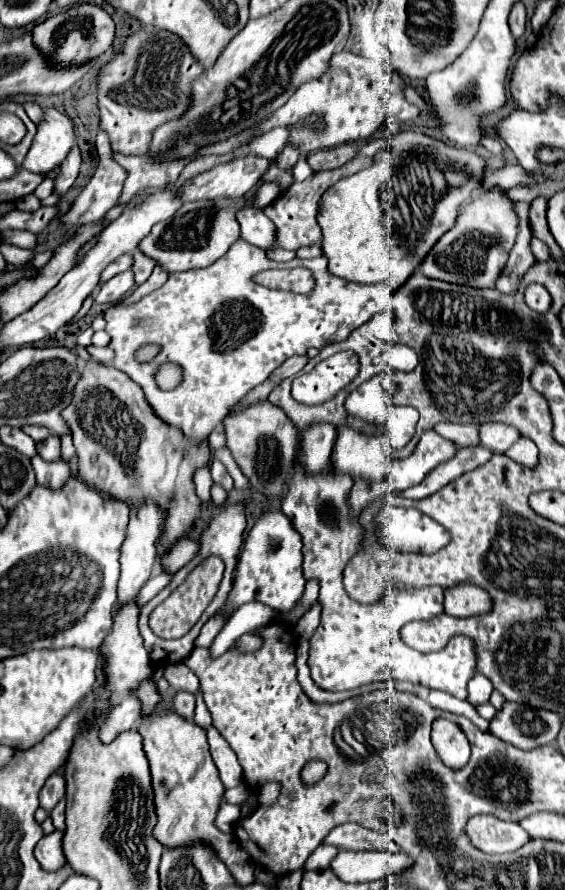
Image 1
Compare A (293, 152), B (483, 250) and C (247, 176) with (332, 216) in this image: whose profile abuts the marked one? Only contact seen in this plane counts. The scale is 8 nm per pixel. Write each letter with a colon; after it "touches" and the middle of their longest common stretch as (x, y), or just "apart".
A: apart
B: touches (446, 231)
C: apart

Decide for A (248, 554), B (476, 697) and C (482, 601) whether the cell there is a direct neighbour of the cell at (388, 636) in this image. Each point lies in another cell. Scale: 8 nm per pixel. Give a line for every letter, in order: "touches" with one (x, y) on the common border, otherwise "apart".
A: touches (301, 541)
B: touches (467, 684)
C: touches (443, 600)

